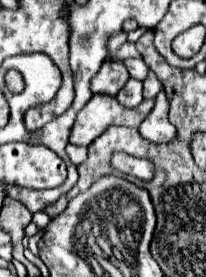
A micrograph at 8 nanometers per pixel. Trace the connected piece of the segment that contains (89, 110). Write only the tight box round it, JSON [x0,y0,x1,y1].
[70,95,154,147]

